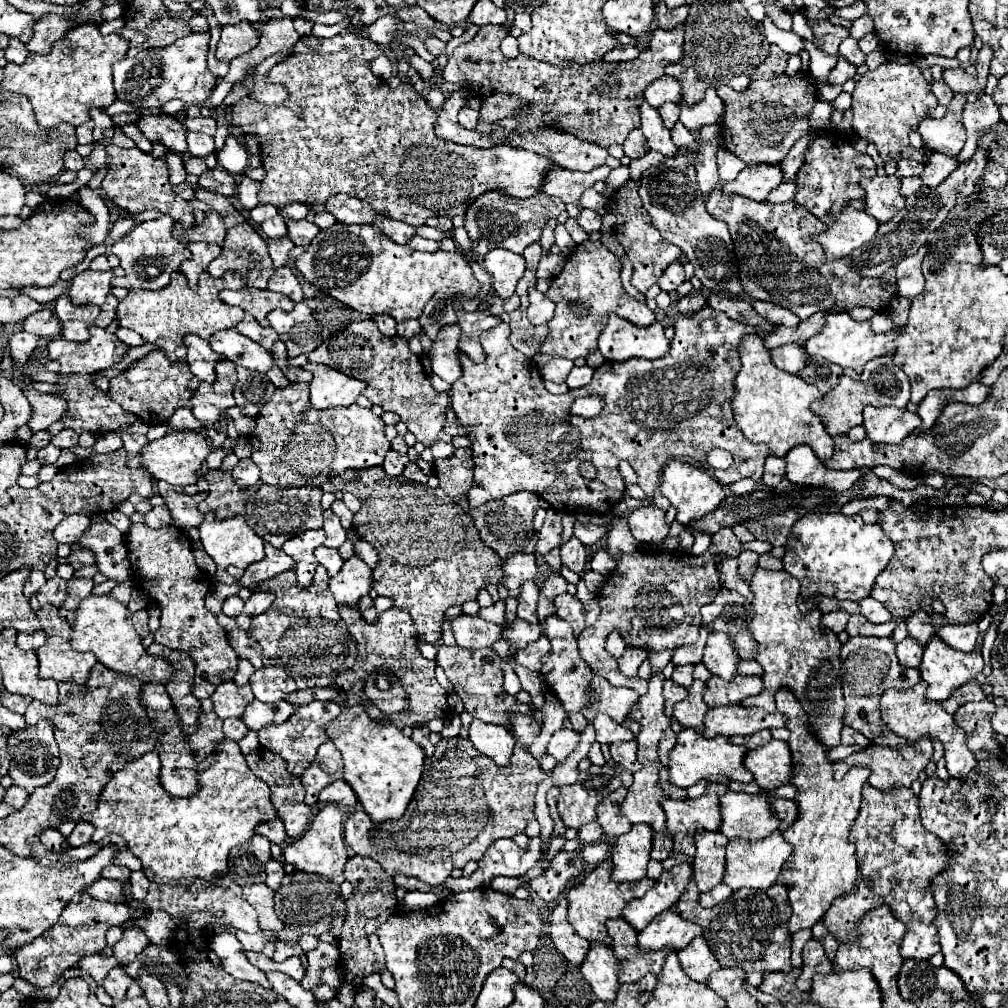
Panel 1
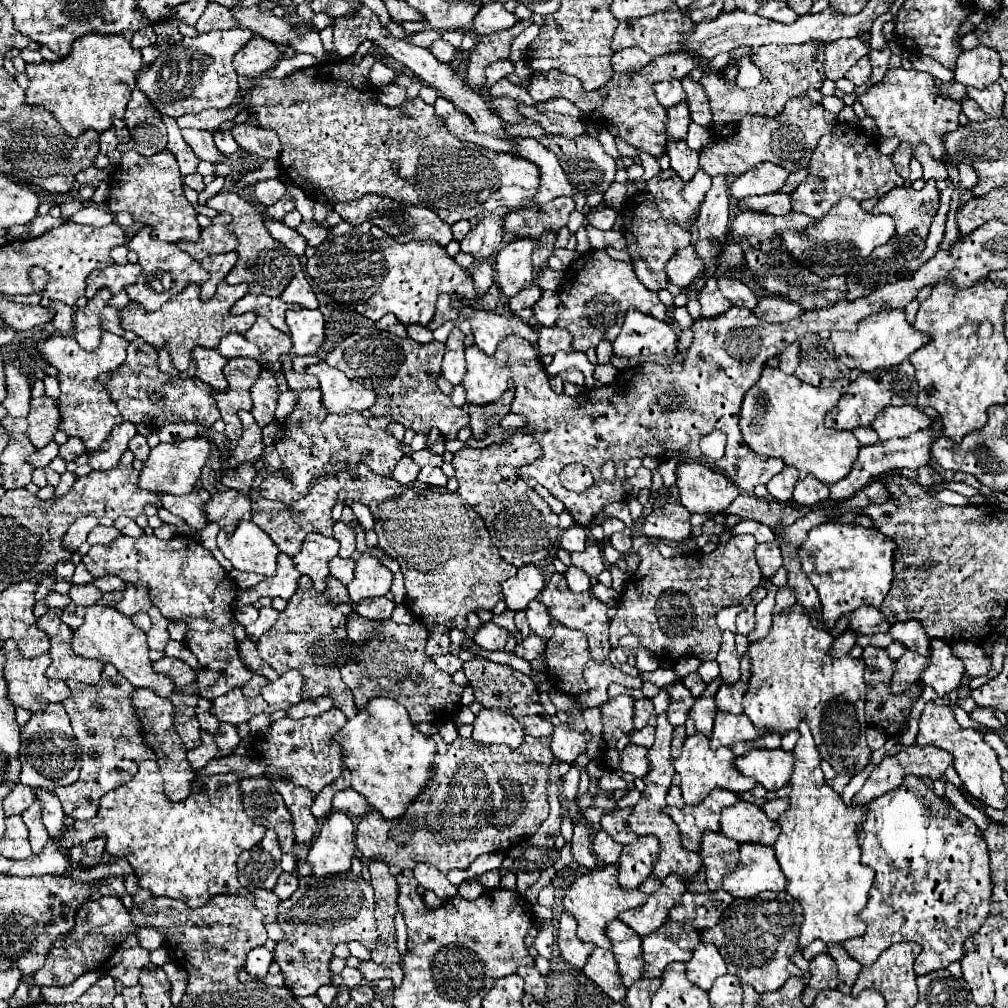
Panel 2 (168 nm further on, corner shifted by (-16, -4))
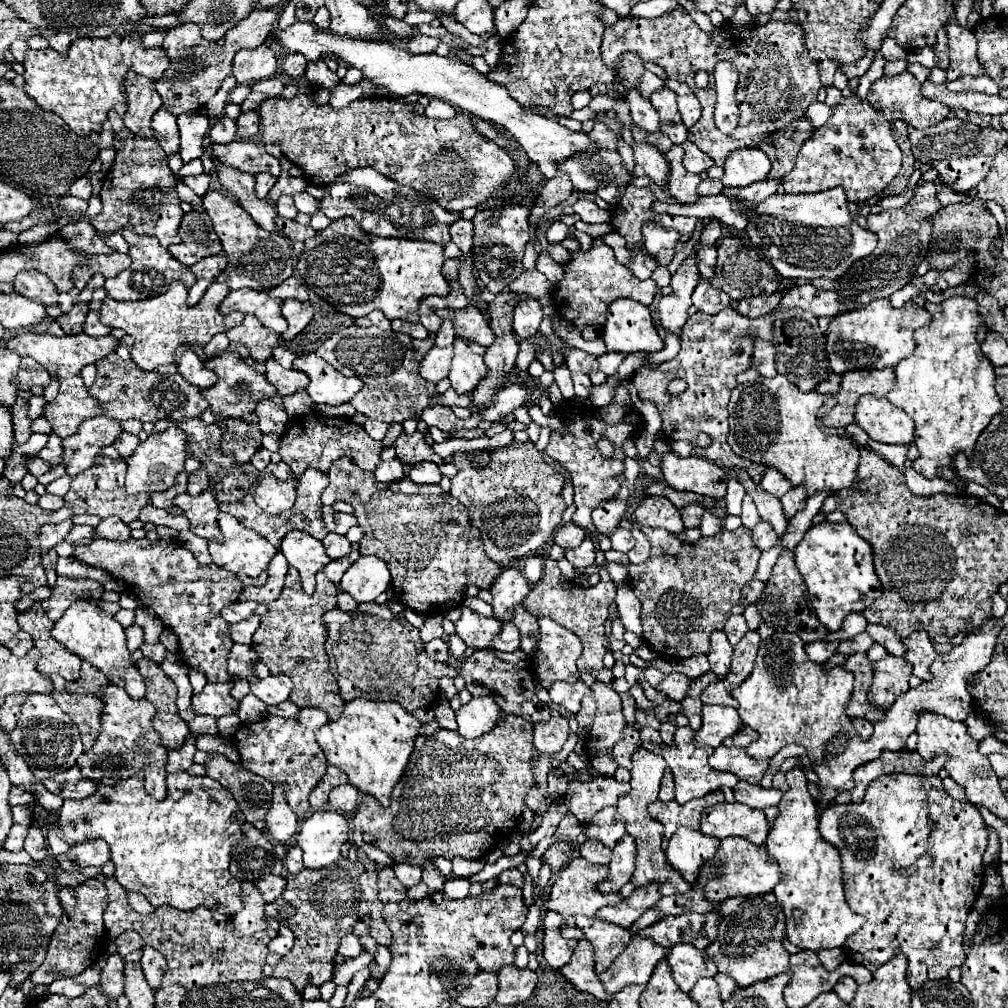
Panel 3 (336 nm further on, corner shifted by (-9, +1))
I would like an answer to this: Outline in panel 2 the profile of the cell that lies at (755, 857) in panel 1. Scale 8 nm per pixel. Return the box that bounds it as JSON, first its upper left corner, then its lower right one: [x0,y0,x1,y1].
[722,845,786,897]

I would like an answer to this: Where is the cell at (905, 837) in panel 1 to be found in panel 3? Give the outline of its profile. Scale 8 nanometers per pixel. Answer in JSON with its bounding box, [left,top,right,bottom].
[821,774,987,990]

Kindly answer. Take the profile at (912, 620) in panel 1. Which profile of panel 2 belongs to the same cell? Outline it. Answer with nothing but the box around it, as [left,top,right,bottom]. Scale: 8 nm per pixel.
[890,619,930,653]

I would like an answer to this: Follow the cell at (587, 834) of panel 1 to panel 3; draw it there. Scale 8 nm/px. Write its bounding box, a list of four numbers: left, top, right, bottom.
[579,840,611,866]

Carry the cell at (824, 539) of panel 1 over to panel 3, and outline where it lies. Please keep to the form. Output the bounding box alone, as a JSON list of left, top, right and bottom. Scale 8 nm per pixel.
[795,522,881,632]

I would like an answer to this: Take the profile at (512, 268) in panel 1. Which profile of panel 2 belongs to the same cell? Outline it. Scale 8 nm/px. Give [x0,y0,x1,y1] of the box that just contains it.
[494,239,538,297]

